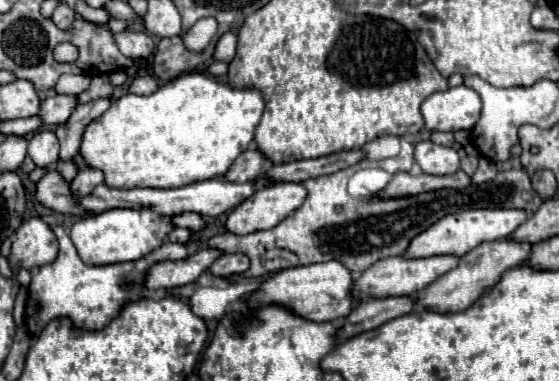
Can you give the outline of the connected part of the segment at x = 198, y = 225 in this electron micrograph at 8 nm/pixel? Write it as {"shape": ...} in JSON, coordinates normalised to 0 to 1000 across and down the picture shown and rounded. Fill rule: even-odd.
{"shape":[[[329,556],[329,562],[322,562],[322,567],[311,567],[308,583],[311,583],[315,593],[322,593],[322,598],[336,598],[343,614],[354,614],[354,609],[361,609],[361,604],[369,598],[369,583],[365,583],[361,567],[351,562],[351,556]]]}

